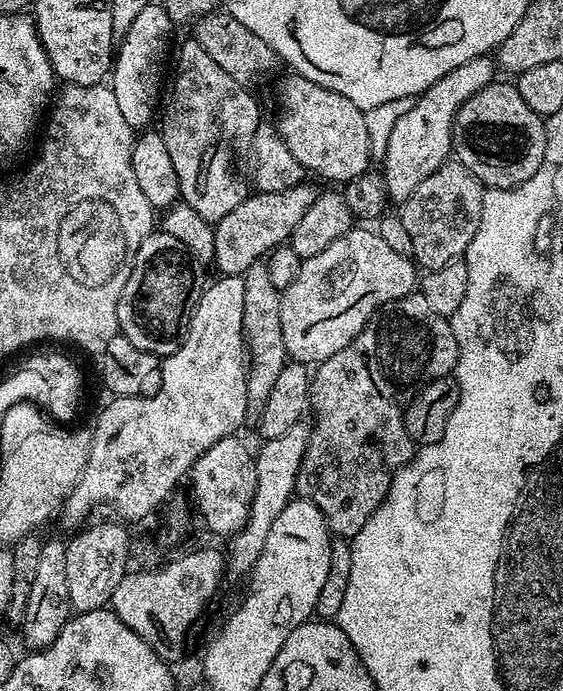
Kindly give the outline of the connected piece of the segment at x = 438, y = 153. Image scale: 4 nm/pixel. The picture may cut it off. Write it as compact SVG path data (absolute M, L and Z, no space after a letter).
M479 56L470 62L462 62L458 70L450 70L434 86L430 86L418 97L415 97L412 108L398 118L394 130L390 130L390 142L386 145L386 154L382 161L382 171L388 199L393 205L403 205L414 190L418 190L418 182L426 178L438 166L442 166L445 160L453 155L452 127L456 112L478 90L482 90L488 84L497 79L498 68L491 59Z

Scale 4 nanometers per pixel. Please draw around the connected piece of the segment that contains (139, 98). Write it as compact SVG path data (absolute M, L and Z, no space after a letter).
M149 2L146 10L130 22L130 30L126 30L124 39L119 41L118 51L110 73L110 87L114 98L118 98L118 107L122 110L122 118L126 118L133 130L144 130L158 112L156 99L160 96L160 75L164 72L164 55L168 52L168 43L172 40L174 25L170 14L158 2Z

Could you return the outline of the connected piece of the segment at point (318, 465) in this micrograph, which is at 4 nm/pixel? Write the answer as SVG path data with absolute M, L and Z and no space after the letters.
M420 290L411 292L408 296L403 296L397 300L386 302L378 309L366 322L366 326L352 339L350 346L338 350L330 358L326 358L320 364L315 365L312 372L312 395L310 397L311 415L316 415L310 420L312 433L306 446L306 454L302 458L302 466L298 470L296 479L295 495L301 500L308 500L324 515L324 521L328 523L328 531L336 538L351 538L366 526L366 522L378 510L378 506L384 501L384 495L388 493L388 484L392 477L396 475L398 469L404 467L414 455L414 445L412 439L406 434L404 425L404 406L408 403L410 397L417 390L424 387L431 380L440 380L444 376L452 376L456 370L456 359L458 358L458 346L452 333L452 326L447 316L439 316L434 312L433 307L426 302L426 298Z

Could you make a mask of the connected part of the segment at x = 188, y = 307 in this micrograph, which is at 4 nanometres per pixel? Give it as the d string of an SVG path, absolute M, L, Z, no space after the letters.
M163 230L150 233L138 250L132 273L126 282L126 290L122 290L122 298L118 302L119 335L130 338L138 350L146 350L161 358L179 350L188 335L188 321L200 301L200 293L206 287L206 279L200 271L201 265L188 253L188 248L178 242L178 238L170 238L170 234Z

